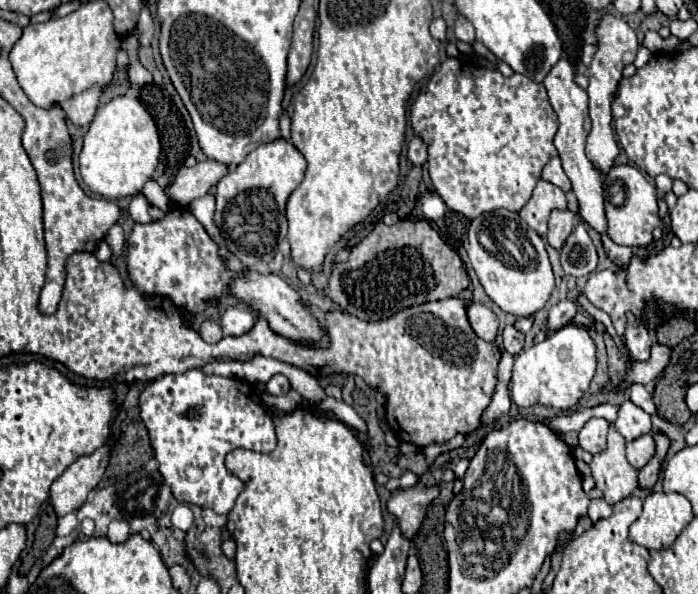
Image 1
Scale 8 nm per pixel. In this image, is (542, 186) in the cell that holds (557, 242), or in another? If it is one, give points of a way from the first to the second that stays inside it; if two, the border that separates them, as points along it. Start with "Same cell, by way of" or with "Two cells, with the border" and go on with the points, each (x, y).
Two cells, with the border (546, 237), (548, 222), (551, 213), (554, 210), (569, 210)

